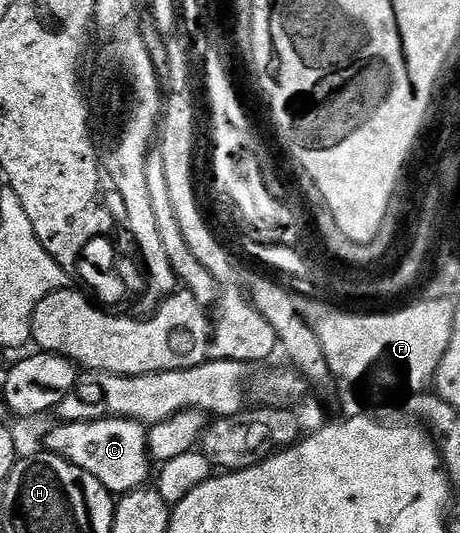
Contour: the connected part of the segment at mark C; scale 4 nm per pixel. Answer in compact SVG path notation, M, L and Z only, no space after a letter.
M100 418L90 422L61 422L45 438L44 449L91 472L109 493L120 496L138 490L150 480L149 436L142 423L130 418Z

